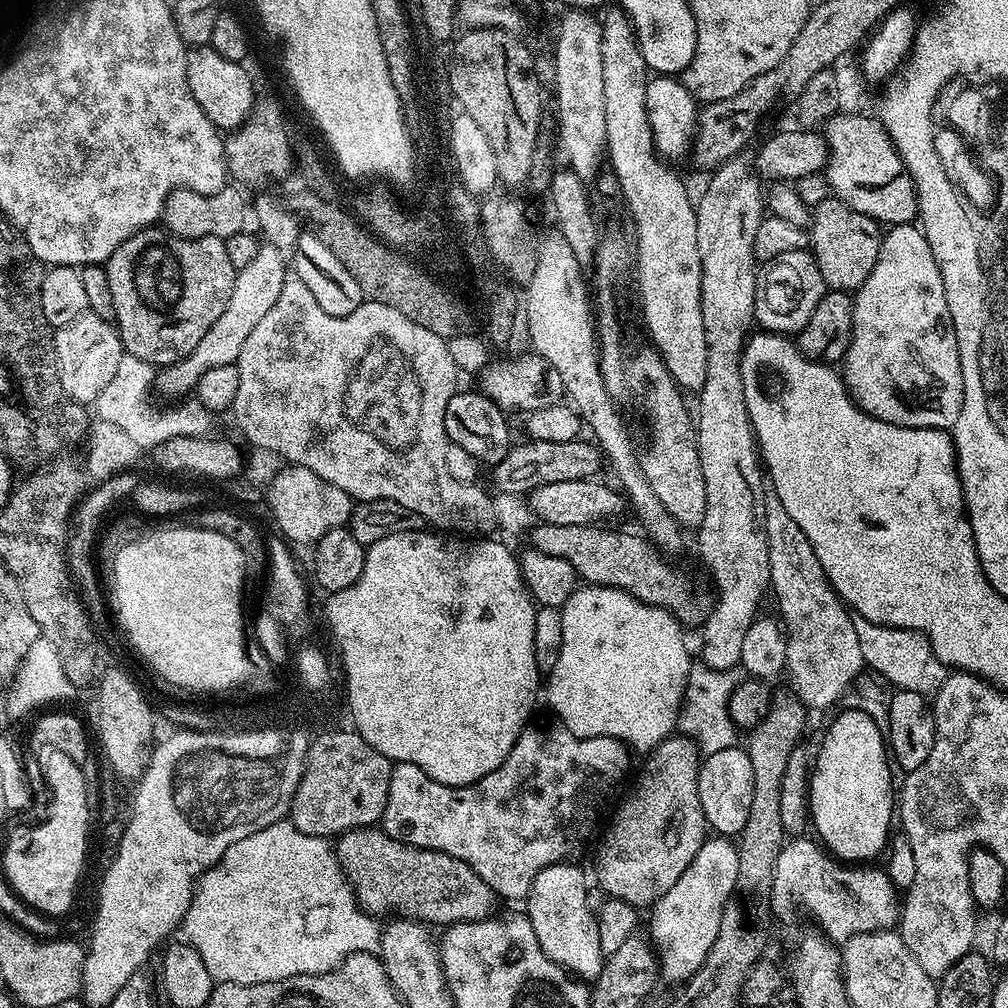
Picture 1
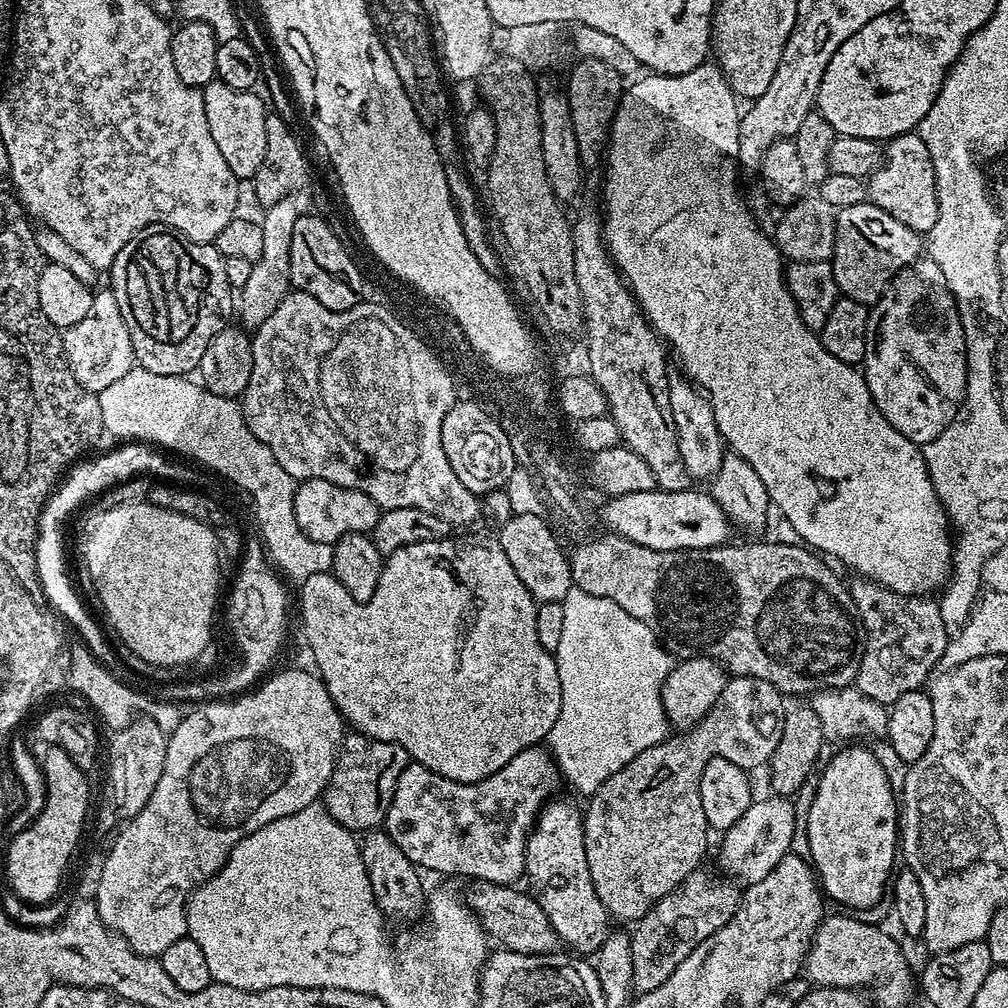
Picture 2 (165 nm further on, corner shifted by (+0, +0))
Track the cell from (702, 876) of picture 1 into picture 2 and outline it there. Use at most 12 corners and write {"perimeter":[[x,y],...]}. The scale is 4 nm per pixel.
{"perimeter":[[755,799],[723,833],[719,871],[766,878],[789,855],[795,803]]}

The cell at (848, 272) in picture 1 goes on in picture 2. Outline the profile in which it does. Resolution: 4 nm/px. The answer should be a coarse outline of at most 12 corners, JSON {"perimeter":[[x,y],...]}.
{"perimeter":[[877,204],[837,211],[830,263],[869,306],[921,256],[921,233]]}

